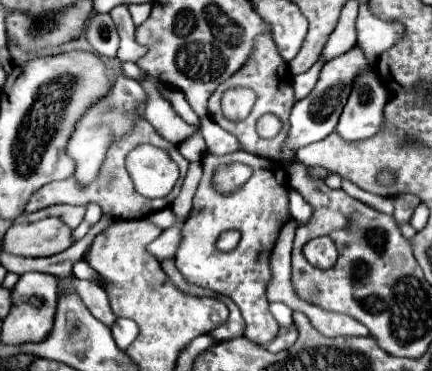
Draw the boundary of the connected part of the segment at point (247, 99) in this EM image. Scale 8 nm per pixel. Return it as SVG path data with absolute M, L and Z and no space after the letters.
M230 89L230 93L224 95L224 101L222 101L222 111L224 115L228 115L232 121L240 121L244 119L252 105L254 105L254 95L250 93L250 89Z

